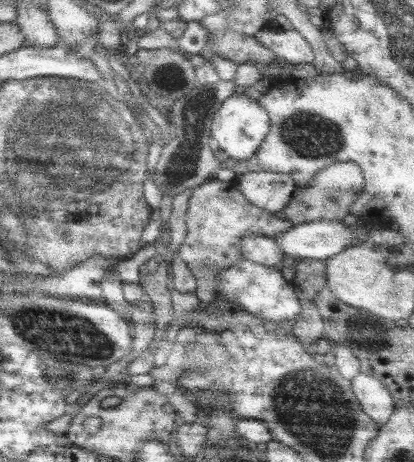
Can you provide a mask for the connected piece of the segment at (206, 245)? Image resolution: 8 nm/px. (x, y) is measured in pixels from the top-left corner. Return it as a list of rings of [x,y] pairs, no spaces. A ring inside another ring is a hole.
[[[212,178],[191,190],[188,199],[185,223],[186,238],[180,245],[178,256],[184,259],[188,270],[196,277],[197,287],[194,294],[207,304],[214,304],[216,297],[215,276],[232,266],[241,257],[239,242],[250,233],[272,237],[283,233],[293,225],[281,213],[266,212],[251,202],[238,190],[237,181],[222,182]]]

